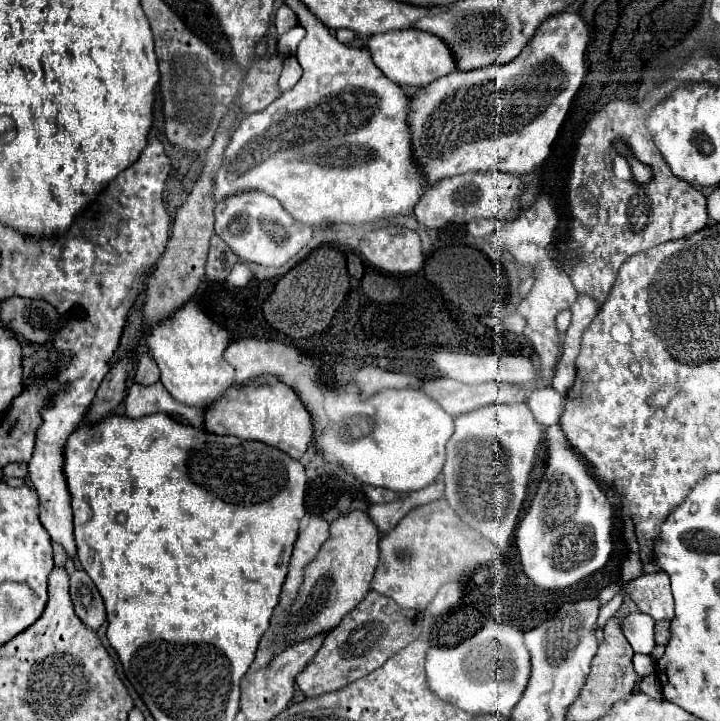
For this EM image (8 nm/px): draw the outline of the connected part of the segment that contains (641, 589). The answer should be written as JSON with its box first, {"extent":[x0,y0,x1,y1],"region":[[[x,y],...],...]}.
{"extent":[629,571,673,621],"region":[[[657,571],[653,575],[643,575],[629,583],[629,597],[637,603],[637,607],[651,615],[655,621],[673,619],[673,593],[669,575],[665,571]]]}

